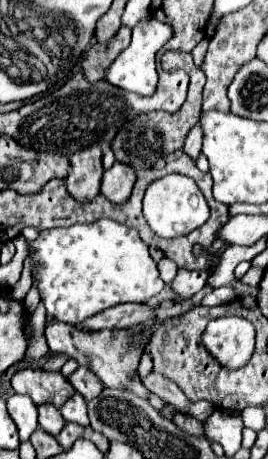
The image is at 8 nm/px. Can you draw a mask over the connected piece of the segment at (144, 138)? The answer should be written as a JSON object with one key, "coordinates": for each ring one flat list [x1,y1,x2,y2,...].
{"coordinates":[[164,52,162,56,162,68,180,68,190,76,190,88,188,88,188,96,186,102,182,104,182,108,178,112,148,112,138,116,136,120,124,124,124,128,120,128,120,132,116,134,114,142,112,142,112,150,116,154,116,160,130,164,134,168,150,168,160,156,164,154,172,154,174,150,182,148,188,130,196,124,196,118,200,114,200,104,202,104,202,88,204,88,204,72,194,64,194,58,190,52]]}

